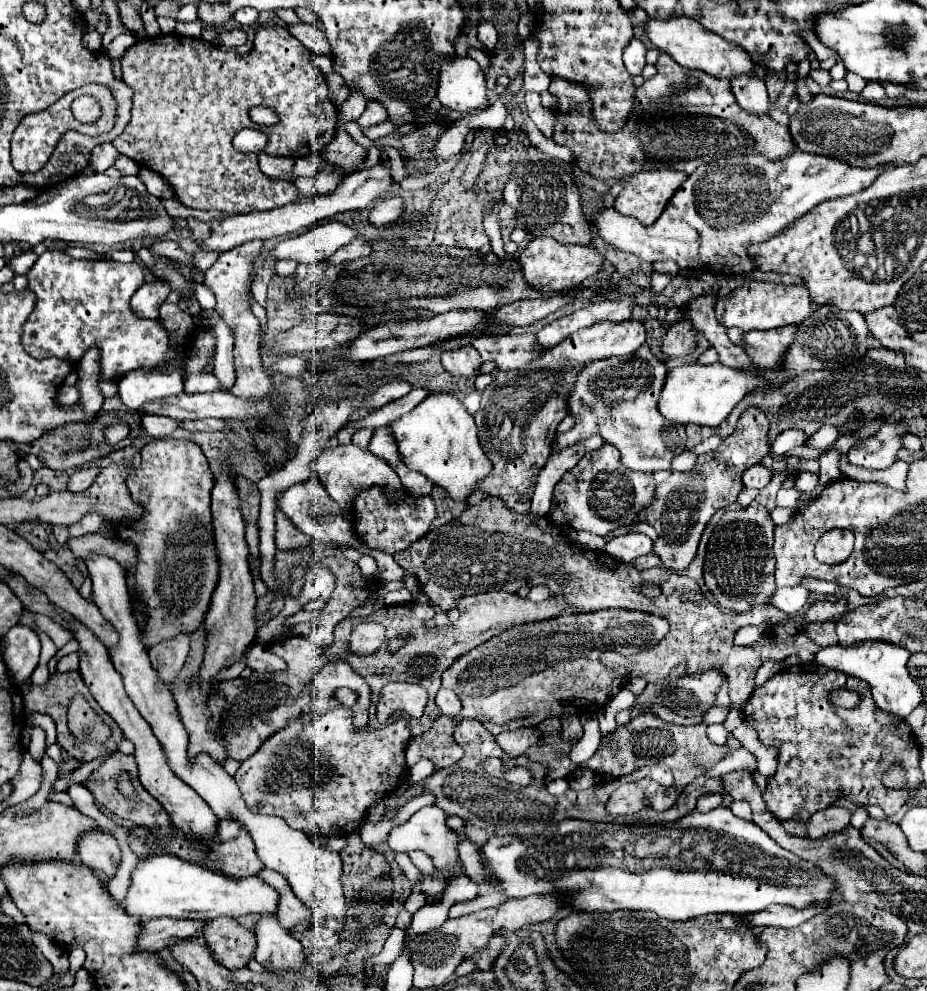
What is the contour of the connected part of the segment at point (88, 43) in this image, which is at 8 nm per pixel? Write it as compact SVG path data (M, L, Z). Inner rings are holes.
M86 29L84 37L82 37L82 43L90 51L100 51L102 49L102 35L96 29Z

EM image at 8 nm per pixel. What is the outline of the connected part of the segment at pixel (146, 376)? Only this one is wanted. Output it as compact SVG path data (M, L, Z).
M156 367L156 371L132 371L120 379L122 403L138 411L146 403L162 403L168 397L180 395L184 381L176 367Z

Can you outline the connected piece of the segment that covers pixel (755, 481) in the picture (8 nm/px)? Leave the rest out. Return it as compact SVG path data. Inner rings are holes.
M752 465L748 467L744 473L742 473L742 483L744 487L754 487L754 489L760 489L760 487L766 487L770 481L770 469L762 467L762 465Z

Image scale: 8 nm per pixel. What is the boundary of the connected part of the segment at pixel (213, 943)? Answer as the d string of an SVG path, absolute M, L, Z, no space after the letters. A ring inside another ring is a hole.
M216 917L204 923L204 939L212 947L214 957L228 969L248 963L256 949L256 935L242 927L234 917Z

